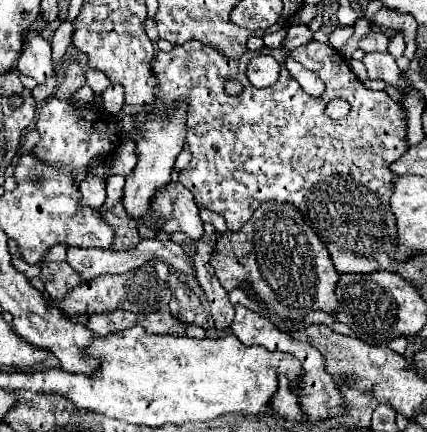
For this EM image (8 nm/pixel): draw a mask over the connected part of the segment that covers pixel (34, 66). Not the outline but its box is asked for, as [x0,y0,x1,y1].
[16,34,54,84]

